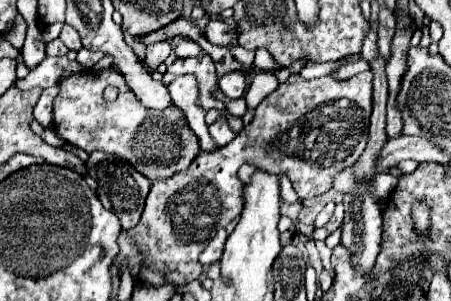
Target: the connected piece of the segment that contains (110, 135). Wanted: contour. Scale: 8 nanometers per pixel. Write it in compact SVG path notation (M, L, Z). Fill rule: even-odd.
M118 70L104 72L80 72L66 74L58 82L60 92L54 98L54 132L68 144L86 150L114 154L132 164L150 182L172 178L178 172L188 170L196 154L200 152L198 136L188 126L186 114L176 104L164 110L152 110L140 104L136 94L128 90L124 76ZM106 86L120 90L114 102L104 102L102 92Z

